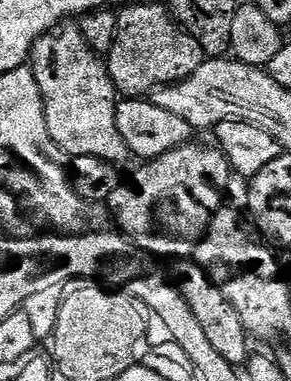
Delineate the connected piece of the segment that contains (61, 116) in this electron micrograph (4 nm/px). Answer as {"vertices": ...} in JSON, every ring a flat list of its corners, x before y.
{"vertices":[[65,22,56,24,42,38,36,40,32,47,30,67,34,78,38,82,38,90,42,94,42,106,46,118,46,130,50,130,50,138,60,147,61,153,75,158,82,154,94,154,94,158,106,158,111,164,124,166,127,160,133,159,133,154,118,134,118,122,116,121,116,106,118,93,114,82,108,73,105,57,95,52,82,38,82,30,79,23]]}

